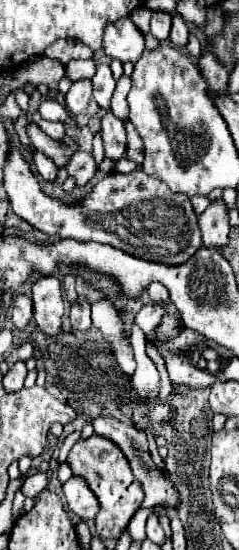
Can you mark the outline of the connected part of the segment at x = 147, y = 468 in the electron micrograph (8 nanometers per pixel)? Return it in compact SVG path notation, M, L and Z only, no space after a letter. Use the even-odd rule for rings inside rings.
M102 416L96 418L96 420L92 420L92 424L94 424L96 434L102 434L104 438L110 438L114 444L120 446L120 450L122 450L124 456L128 458L130 468L132 468L136 480L142 484L144 494L146 494L144 500L142 500L142 508L152 508L154 504L160 504L160 502L168 502L172 508L178 506L178 494L176 494L174 486L170 484L168 474L156 470L152 458L150 458L148 442L146 442L146 434L144 434L144 430L138 432L138 430L134 428L134 424L126 424L126 422L120 422L120 420L114 420L114 418L102 418Z

